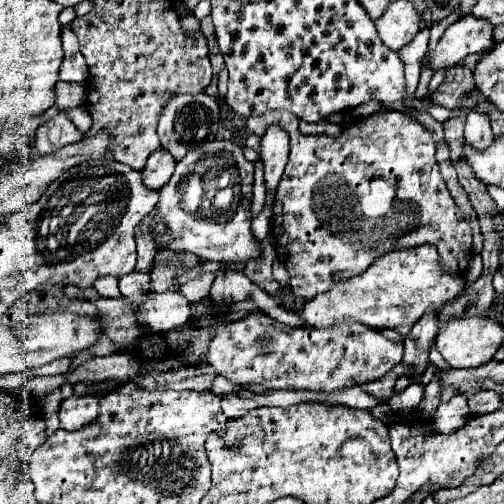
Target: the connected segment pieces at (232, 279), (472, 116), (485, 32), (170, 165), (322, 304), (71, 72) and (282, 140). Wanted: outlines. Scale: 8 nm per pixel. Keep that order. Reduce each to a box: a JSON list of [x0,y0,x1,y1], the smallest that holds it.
[[212,270,304,326],[464,110,494,148],[430,14,494,70],[142,148,176,188],[298,244,464,334],[60,26,88,82],[260,128,288,210]]

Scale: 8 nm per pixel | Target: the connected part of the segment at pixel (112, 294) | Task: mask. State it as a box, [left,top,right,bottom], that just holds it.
[94,276,122,300]

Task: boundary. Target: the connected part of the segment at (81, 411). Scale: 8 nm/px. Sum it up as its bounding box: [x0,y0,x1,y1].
[60,394,98,430]

